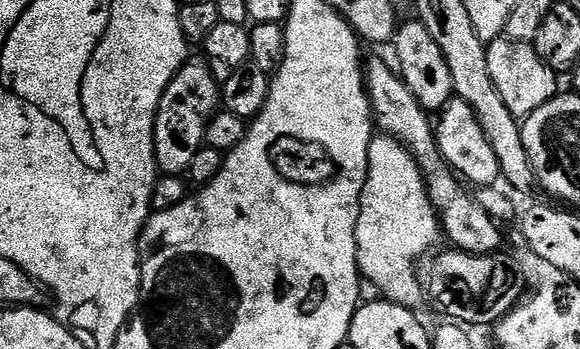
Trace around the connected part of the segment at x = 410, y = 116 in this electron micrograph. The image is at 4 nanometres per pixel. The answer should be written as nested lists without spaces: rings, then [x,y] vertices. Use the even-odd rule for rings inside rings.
[[[379,59],[373,60],[372,63],[370,60],[365,67],[365,86],[378,130],[384,135],[398,139],[417,161],[423,179],[427,182],[429,201],[439,216],[442,234],[451,242],[448,244],[454,250],[474,255],[496,254],[503,243],[503,231],[499,228],[502,226],[479,204],[478,198],[468,190],[464,180],[460,179],[443,160],[443,154],[435,140],[432,116],[419,104],[417,97],[413,97],[402,75],[392,64],[390,67]]]

